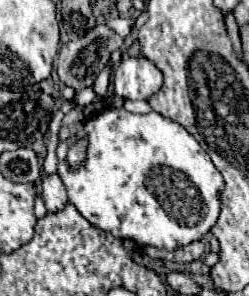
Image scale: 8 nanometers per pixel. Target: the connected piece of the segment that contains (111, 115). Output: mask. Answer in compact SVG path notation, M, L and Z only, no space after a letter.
M105 108L85 120L83 132L91 144L91 158L87 160L87 168L67 168L65 154L71 140L59 142L57 160L59 178L67 188L69 202L93 226L111 232L115 238L129 238L141 246L155 246L165 250L177 250L195 240L201 240L213 228L221 212L219 196L223 192L223 176L207 152L183 126L163 118L157 112L131 114L125 108Z

